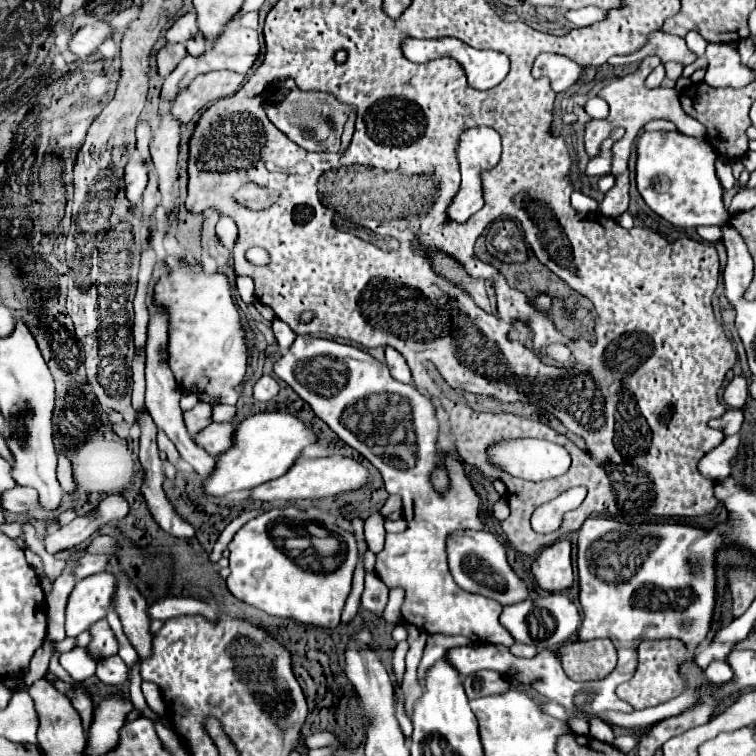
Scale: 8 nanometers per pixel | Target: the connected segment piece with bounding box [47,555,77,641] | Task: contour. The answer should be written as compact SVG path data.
M77 555L69 557L69 567L63 571L59 579L55 579L49 595L47 595L47 637L57 637L59 641L65 639L63 631L63 619L65 619L65 603L71 593L71 587L75 587L77 579L71 575L71 569L77 561Z

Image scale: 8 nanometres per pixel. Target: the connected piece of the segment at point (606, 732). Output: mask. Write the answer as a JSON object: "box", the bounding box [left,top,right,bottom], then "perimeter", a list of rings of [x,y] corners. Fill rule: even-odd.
{"box":[591,719,613,743],"perimeter":[[[591,719],[591,727],[593,727],[593,737],[599,739],[599,741],[605,741],[605,743],[611,743],[613,741],[613,731],[611,731],[611,725],[601,721],[601,719]]]}

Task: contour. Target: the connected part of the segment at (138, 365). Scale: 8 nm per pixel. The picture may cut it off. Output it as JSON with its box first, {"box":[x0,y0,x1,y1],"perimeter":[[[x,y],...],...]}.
{"box":[133,349,145,407],"perimeter":[[[137,349],[133,357],[133,407],[143,407],[143,395],[145,395],[145,351]]]}

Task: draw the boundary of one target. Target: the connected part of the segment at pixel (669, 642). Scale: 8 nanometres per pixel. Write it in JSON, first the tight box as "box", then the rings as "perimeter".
{"box":[617,639,693,709],"perimeter":[[[663,639],[663,641],[643,641],[639,645],[639,665],[631,681],[623,683],[623,687],[617,687],[617,697],[633,705],[633,709],[645,709],[653,707],[665,701],[671,701],[679,697],[685,687],[683,679],[679,679],[679,663],[685,663],[687,659],[693,659],[691,653],[687,653],[685,644],[675,639]]]}

